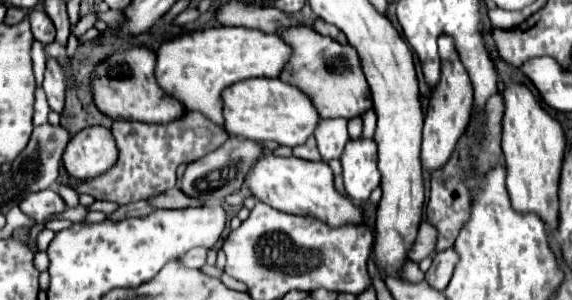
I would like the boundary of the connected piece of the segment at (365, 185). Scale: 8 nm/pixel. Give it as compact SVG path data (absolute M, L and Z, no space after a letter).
M358 138L346 144L346 152L342 154L342 168L344 168L344 188L352 200L368 200L370 192L378 186L378 164L376 164L376 144L374 140Z

